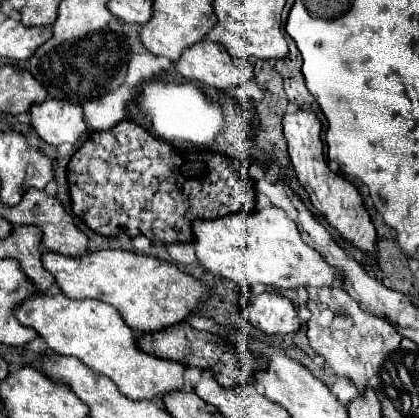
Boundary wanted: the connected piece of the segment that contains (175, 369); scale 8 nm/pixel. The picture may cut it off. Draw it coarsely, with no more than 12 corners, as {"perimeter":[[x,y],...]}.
{"perimeter":[[32,296],[16,318],[132,400],[186,390],[100,300]]}

